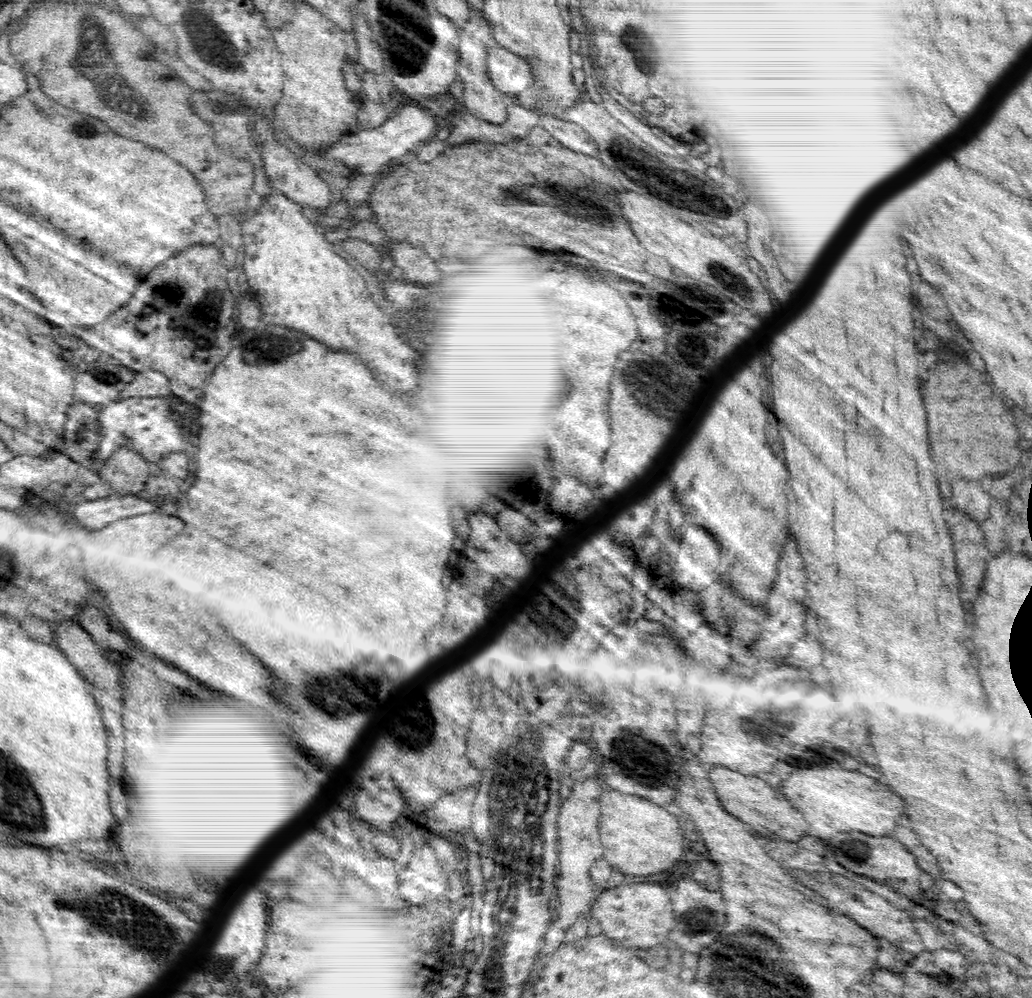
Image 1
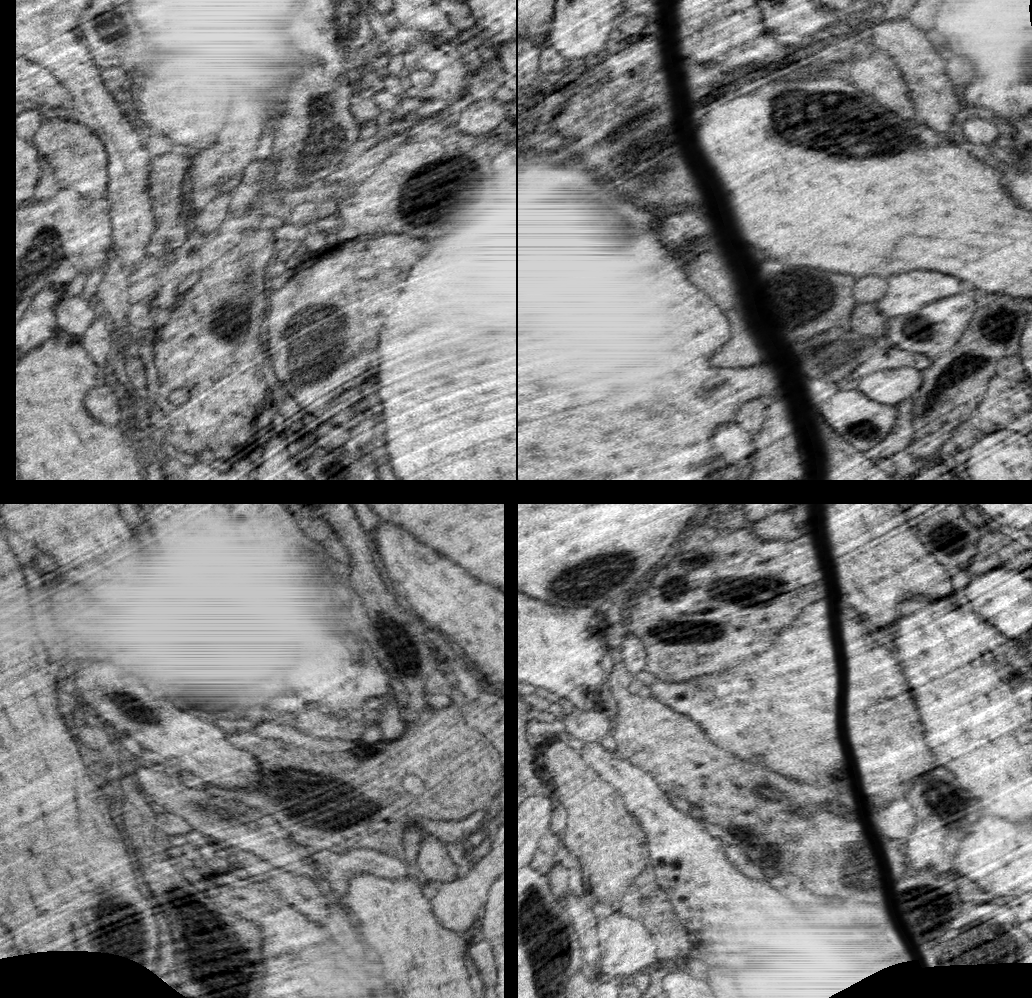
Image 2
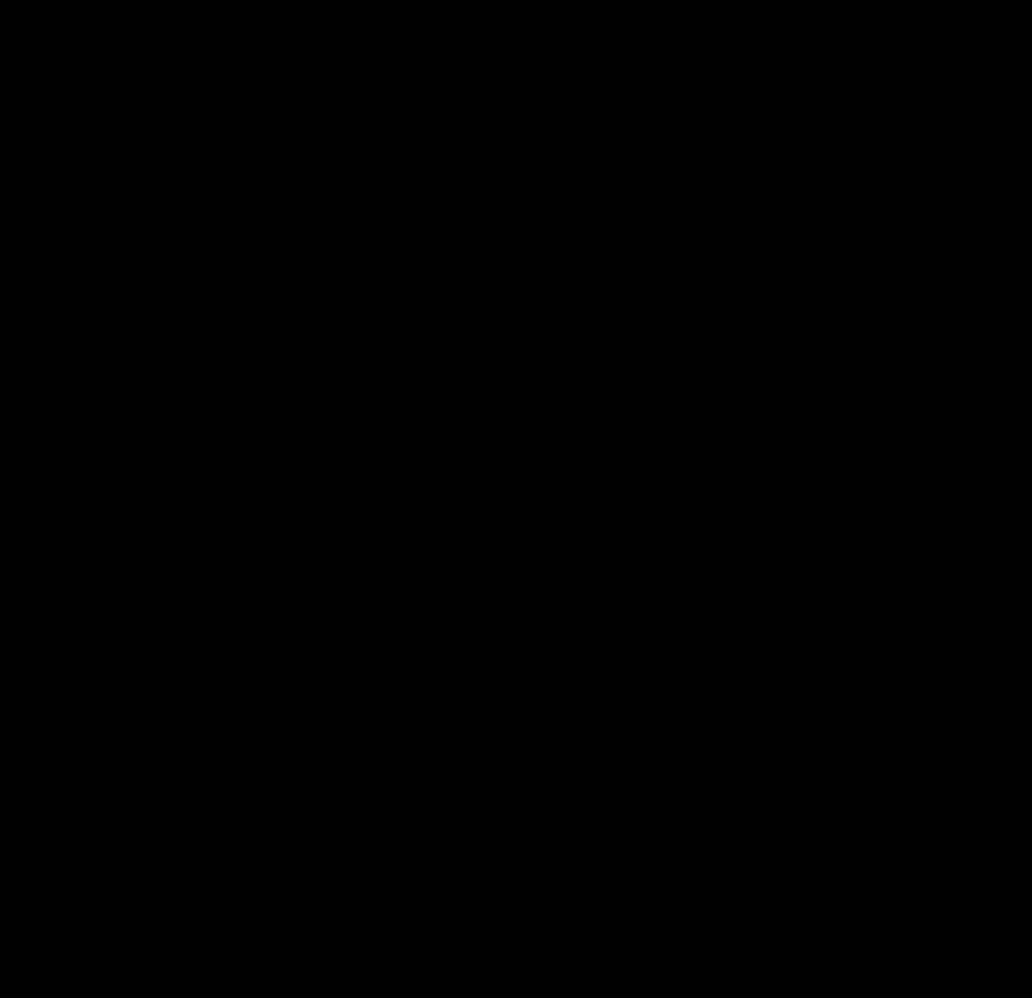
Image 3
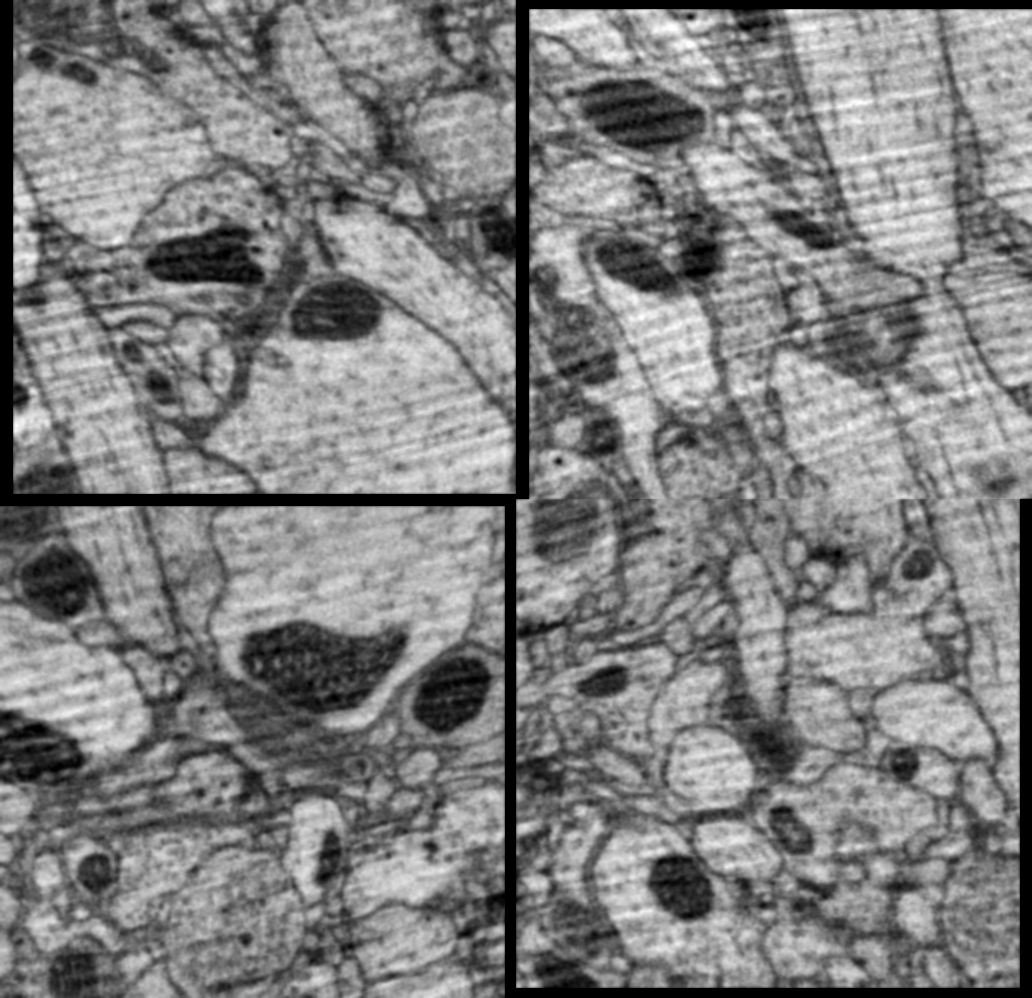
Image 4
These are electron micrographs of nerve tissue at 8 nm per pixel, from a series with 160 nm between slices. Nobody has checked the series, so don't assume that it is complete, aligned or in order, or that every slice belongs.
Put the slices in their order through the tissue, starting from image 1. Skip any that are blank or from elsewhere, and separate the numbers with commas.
1, 2, 4

